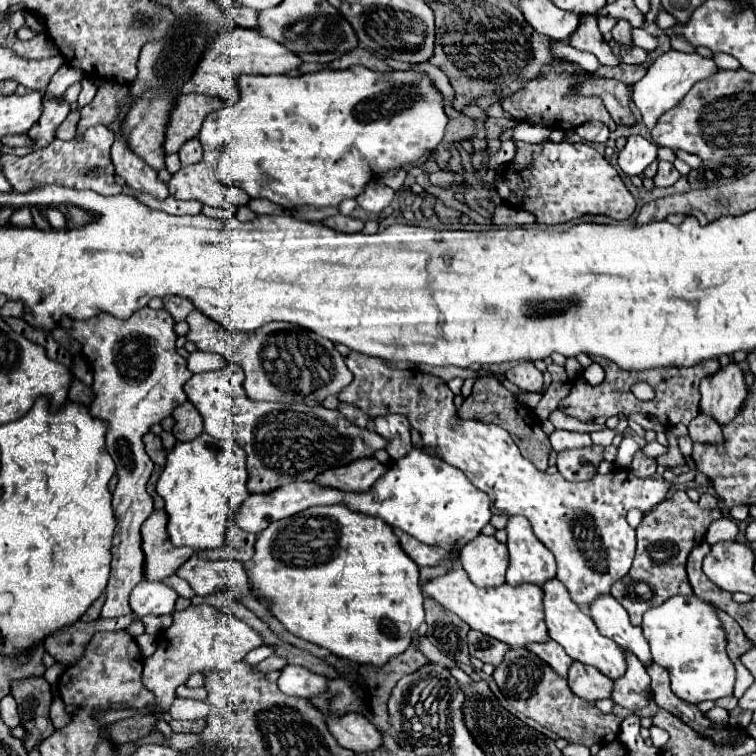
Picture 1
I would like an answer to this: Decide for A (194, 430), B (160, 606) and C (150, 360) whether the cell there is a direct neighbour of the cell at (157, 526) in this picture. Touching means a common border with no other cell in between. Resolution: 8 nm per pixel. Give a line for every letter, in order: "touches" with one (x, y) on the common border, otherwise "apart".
A: apart
B: touches (155, 580)
C: touches (142, 545)

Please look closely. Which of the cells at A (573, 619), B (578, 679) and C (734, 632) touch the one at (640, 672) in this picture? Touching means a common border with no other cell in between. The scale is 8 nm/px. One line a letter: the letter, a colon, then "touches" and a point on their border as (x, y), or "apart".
A: touches (625, 666)
B: touches (611, 688)
C: apart

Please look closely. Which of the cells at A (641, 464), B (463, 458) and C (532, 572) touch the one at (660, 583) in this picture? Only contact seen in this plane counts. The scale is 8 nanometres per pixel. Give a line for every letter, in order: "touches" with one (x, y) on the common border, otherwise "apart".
A: apart
B: touches (631, 562)
C: apart

